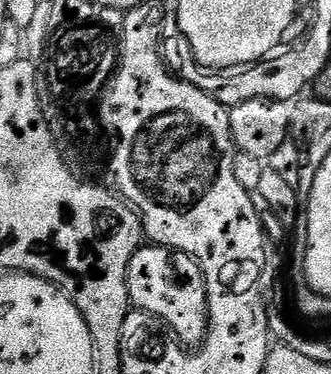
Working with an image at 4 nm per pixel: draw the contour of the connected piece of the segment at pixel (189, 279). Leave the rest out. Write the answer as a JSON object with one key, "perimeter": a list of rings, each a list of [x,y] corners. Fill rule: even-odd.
{"perimeter":[[[143,245],[128,265],[126,284],[131,304],[155,320],[163,319],[174,330],[177,342],[183,348],[188,349],[188,341],[190,349],[194,349],[206,340],[200,335],[207,333],[210,314],[206,308],[206,282],[197,259],[170,247]],[[192,337],[198,337],[198,342],[192,341]]]}

